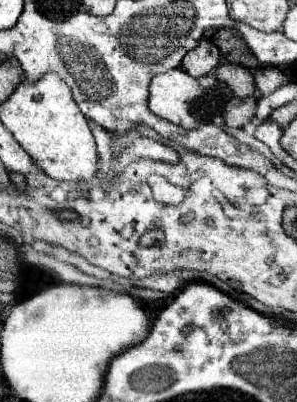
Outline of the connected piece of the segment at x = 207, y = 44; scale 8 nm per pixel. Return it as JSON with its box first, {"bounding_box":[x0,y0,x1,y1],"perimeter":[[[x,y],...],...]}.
{"bounding_box":[182,39,220,77],"perimeter":[[[202,39],[198,47],[188,51],[182,61],[182,69],[192,77],[210,75],[218,65],[220,65],[220,49],[210,39]]]}

